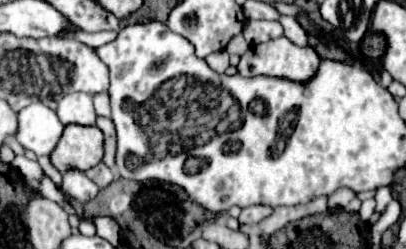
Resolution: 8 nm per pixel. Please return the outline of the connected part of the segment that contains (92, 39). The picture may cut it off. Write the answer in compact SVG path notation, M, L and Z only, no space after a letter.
M109 30L109 32L97 32L97 34L75 32L75 34L73 34L73 38L81 40L83 44L87 44L87 46L91 46L91 48L101 48L101 46L105 46L105 44L113 42L113 40L117 38L117 32L113 32L113 30Z

